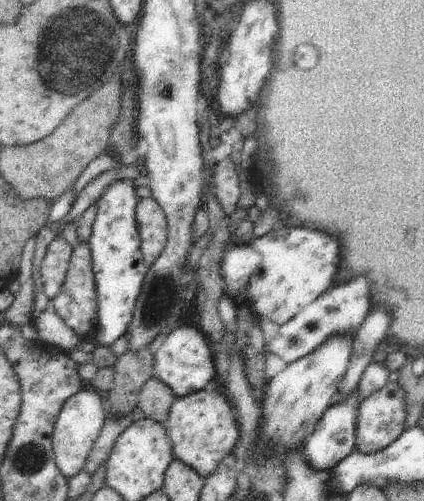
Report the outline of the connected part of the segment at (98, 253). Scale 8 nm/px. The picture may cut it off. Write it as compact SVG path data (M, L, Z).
M133 180L115 181L96 201L98 212L88 242L98 299L94 342L101 346L113 345L123 333L127 333L143 280L150 268L140 250L141 236L136 220L136 207L142 199L136 195L136 190Z

